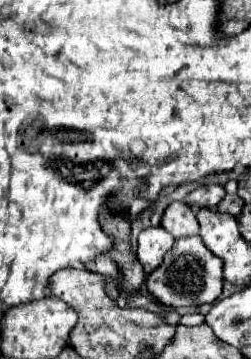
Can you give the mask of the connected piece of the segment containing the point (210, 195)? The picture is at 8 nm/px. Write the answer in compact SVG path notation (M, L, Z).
M203 185L203 187L197 187L195 191L191 191L187 197L185 197L185 203L191 205L191 207L217 207L217 203L223 199L225 195L225 189L221 185Z

